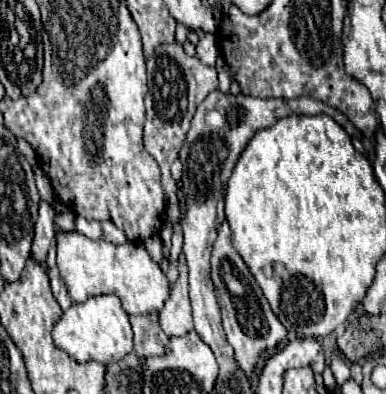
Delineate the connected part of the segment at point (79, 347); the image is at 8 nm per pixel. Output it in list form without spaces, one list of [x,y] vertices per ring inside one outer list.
[[[114,294],[92,296],[82,304],[72,304],[56,324],[56,334],[52,334],[54,344],[66,350],[76,362],[96,360],[100,364],[110,364],[122,360],[132,352],[132,328],[126,310],[122,310],[120,298]]]

